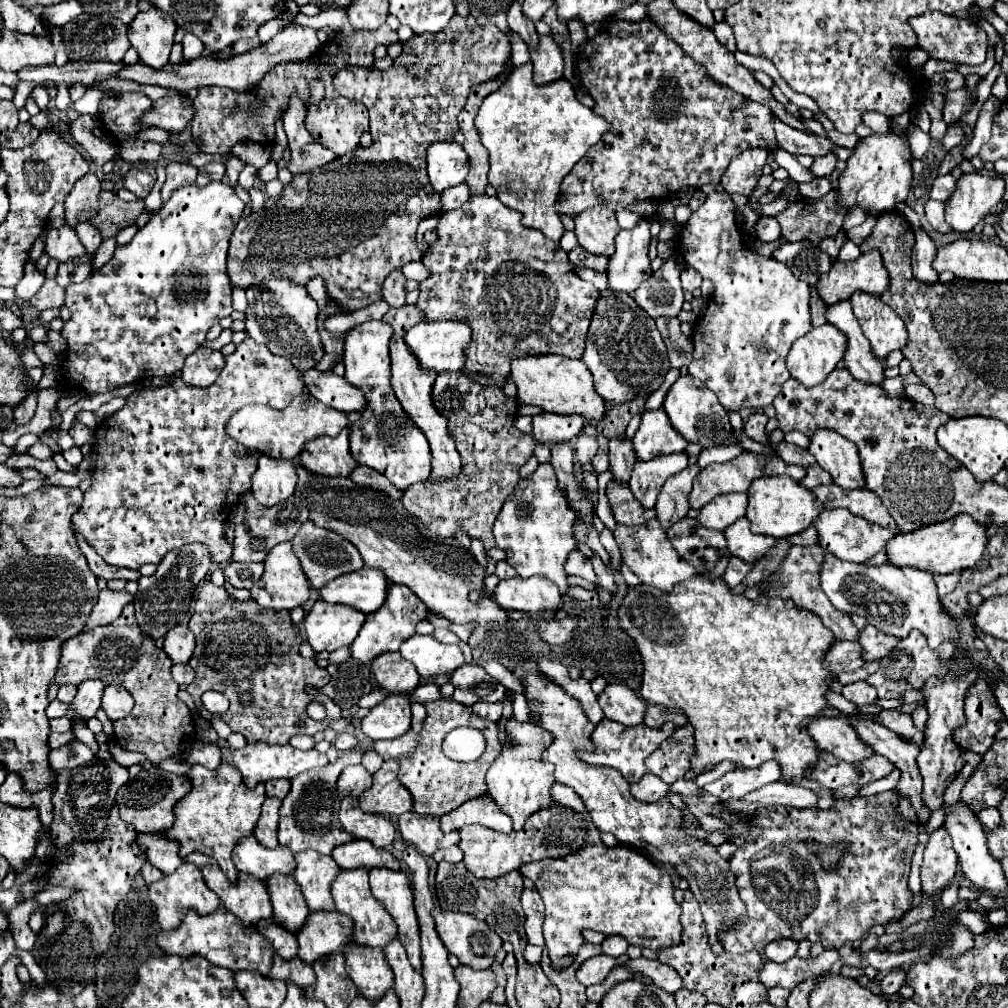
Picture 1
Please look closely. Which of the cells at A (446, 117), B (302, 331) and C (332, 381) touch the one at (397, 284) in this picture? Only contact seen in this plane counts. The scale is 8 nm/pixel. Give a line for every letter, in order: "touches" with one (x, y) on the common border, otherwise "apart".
A: touches (384, 280)
B: apart
C: apart

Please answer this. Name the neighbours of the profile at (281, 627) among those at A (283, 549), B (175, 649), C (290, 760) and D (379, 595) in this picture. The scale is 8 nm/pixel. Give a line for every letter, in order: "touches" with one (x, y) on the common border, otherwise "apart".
A: touches (268, 607)
B: touches (194, 646)
C: touches (267, 742)
D: apart

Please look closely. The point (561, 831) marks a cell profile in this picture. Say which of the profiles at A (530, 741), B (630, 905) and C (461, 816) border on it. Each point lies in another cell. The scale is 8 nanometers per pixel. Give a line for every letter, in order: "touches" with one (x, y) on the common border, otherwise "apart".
A: touches (531, 815)
B: touches (558, 857)
C: touches (486, 827)

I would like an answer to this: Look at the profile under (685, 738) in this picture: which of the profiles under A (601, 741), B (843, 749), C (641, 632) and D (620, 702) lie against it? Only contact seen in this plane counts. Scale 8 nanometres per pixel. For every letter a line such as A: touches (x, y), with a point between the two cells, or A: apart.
A: touches (657, 748)
B: apart
C: touches (693, 743)
D: apart

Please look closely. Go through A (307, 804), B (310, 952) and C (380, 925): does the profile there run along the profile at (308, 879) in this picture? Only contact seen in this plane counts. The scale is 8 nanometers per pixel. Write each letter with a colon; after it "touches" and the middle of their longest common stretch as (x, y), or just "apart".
A: touches (314, 849)
B: touches (322, 910)
C: touches (331, 891)

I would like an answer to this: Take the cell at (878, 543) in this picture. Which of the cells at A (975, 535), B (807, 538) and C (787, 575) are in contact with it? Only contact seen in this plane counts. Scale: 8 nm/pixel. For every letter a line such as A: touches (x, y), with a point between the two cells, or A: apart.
A: touches (889, 539)
B: touches (816, 532)
C: touches (822, 547)

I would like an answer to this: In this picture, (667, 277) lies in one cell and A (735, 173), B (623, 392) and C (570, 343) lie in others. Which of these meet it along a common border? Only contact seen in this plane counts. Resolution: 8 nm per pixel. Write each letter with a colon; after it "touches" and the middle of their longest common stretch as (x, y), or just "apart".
A: apart
B: touches (642, 308)
C: apart

